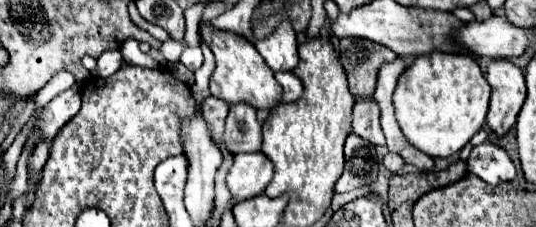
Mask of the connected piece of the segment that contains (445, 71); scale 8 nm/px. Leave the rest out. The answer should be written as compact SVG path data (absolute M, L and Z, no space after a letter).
M432 51L416 57L402 73L394 91L396 119L404 137L430 157L458 153L486 121L490 85L474 57L464 53Z

